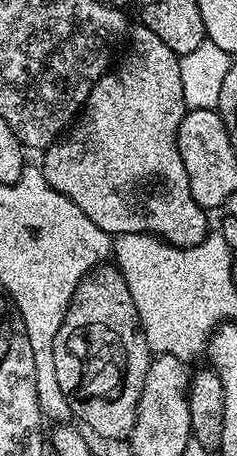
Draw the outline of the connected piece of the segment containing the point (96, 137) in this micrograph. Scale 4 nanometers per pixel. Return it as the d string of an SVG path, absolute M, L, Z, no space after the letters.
M141 25L129 28L129 43L126 56L119 63L117 60L100 81L96 81L73 126L57 143L45 148L43 155L46 156L40 169L52 189L80 205L80 210L111 237L144 233L157 235L177 247L191 247L206 236L208 227L207 212L196 205L192 197L188 173L178 148L180 121L188 110L184 101L184 84L180 82L180 56L168 49L152 29Z

